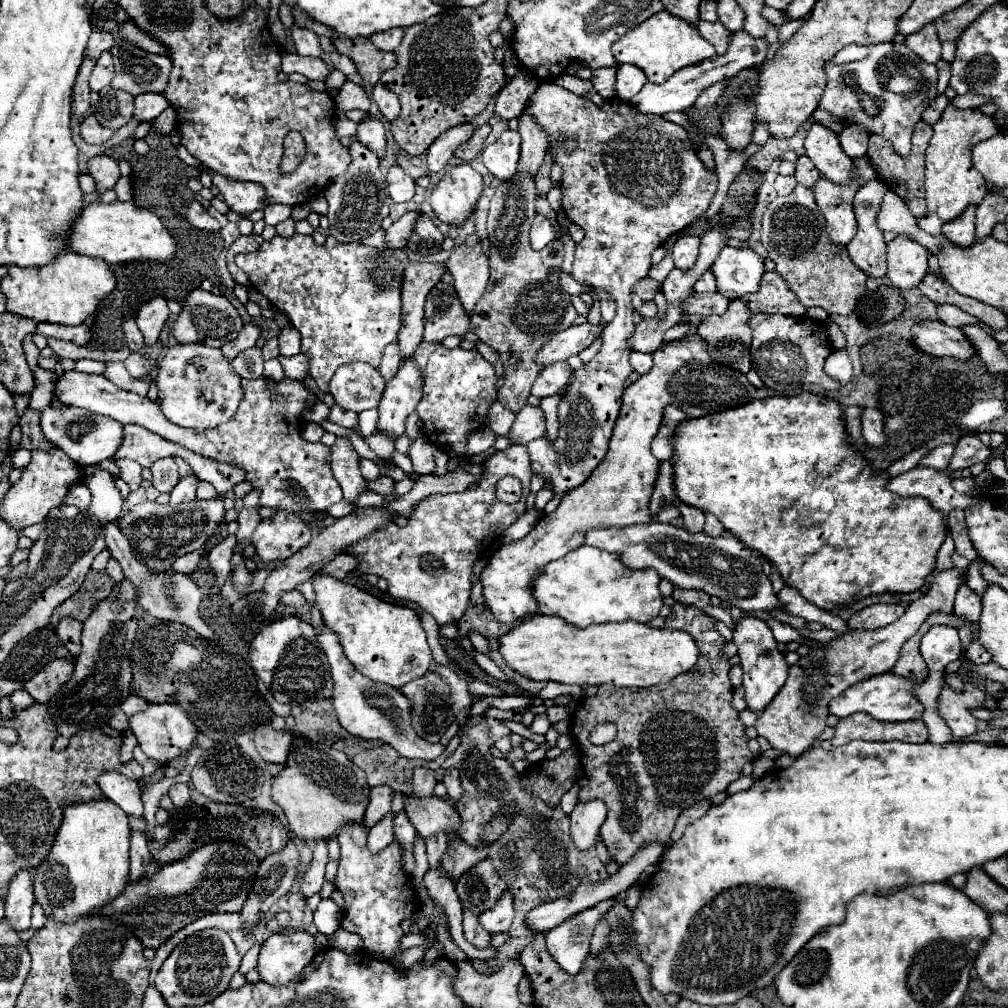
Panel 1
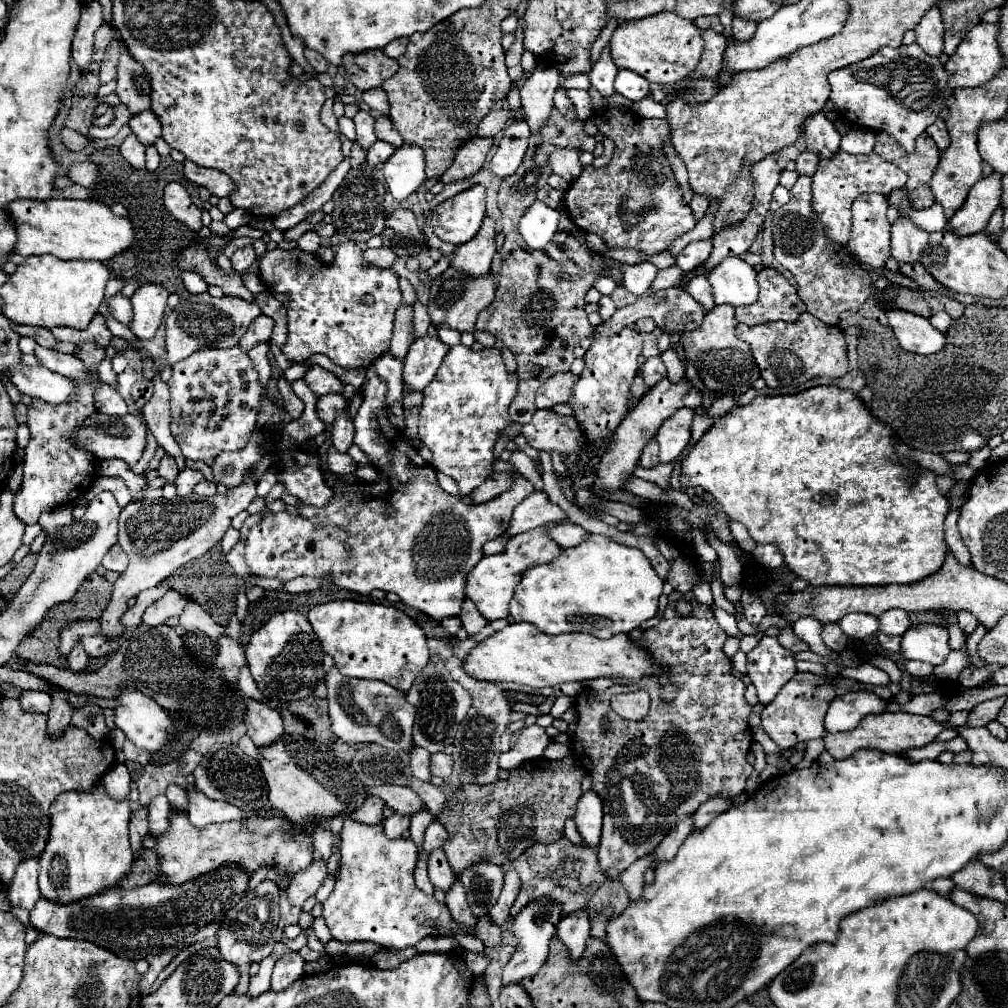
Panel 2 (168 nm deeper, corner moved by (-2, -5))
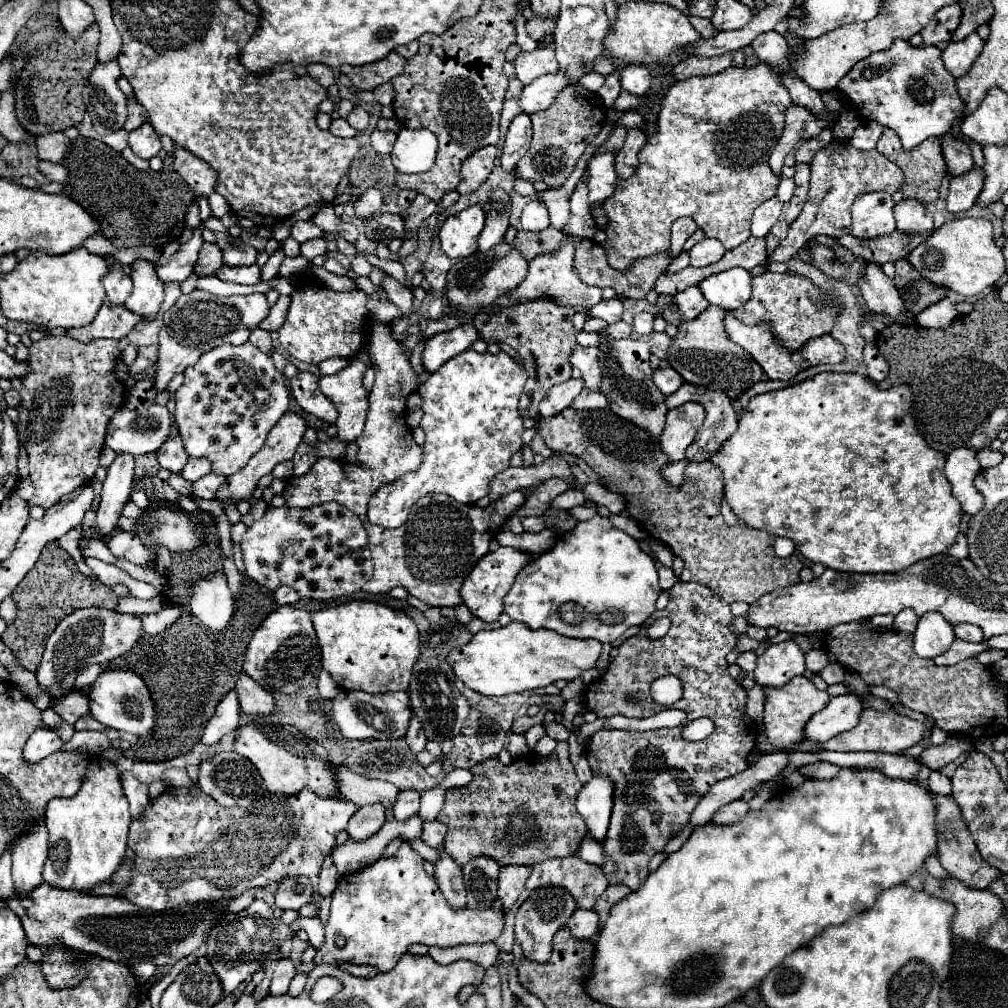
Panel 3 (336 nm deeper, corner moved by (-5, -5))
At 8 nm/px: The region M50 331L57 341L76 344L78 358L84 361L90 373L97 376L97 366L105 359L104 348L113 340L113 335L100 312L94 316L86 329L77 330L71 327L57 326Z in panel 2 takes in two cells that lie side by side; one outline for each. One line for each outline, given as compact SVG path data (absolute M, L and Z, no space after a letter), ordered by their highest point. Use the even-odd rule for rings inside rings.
M100 312L94 316L86 329L77 330L71 327L57 326L50 331L57 341L67 341L76 345L93 344L105 348L113 340L113 335L106 326L105 318Z
M80 344L77 347L78 352L76 354L78 358L84 361L90 373L97 376L97 366L105 359L105 349L93 344Z

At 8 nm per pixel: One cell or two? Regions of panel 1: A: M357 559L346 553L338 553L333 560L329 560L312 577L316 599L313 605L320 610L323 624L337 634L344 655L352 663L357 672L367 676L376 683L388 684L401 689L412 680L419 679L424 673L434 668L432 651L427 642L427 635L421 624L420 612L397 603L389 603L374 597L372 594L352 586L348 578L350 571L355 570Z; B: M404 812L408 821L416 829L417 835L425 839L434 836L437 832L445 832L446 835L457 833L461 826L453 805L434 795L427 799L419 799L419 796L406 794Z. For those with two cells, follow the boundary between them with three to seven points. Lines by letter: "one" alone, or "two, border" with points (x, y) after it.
A: two, border (317, 572), (331, 577), (345, 581)
B: one

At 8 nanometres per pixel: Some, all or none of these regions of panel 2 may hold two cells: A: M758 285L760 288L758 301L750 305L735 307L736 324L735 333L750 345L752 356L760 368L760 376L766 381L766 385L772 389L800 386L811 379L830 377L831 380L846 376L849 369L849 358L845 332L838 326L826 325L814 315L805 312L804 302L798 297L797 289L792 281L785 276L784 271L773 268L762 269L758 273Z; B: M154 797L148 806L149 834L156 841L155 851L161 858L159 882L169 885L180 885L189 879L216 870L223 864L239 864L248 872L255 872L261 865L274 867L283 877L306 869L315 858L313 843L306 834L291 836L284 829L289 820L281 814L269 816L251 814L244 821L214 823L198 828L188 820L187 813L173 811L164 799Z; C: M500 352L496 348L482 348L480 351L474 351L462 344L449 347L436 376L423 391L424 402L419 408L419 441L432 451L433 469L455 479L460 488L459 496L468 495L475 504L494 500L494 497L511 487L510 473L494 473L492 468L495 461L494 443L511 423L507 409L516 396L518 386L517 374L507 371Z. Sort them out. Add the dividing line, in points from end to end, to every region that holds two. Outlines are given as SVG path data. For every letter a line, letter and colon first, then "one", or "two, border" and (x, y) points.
A: two, border (804, 312), (792, 321), (773, 320), (762, 324), (739, 323)
B: two, border (173, 811), (169, 817), (169, 827), (163, 832), (153, 835)
C: two, border (492, 471), (478, 486), (467, 494)

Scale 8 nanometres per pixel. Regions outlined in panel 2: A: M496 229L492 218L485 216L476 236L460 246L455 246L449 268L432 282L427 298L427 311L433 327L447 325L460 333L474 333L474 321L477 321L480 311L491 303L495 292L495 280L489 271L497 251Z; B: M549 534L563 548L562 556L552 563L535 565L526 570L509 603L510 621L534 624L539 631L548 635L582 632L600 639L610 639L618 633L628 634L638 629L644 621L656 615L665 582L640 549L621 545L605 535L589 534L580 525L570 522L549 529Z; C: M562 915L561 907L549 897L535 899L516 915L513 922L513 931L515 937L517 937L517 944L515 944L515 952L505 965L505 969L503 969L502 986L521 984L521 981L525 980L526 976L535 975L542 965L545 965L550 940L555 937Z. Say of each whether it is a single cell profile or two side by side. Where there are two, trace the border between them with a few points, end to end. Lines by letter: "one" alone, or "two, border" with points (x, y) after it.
A: two, border (449, 268), (452, 267), (473, 279), (489, 274)
B: two, border (589, 534), (576, 546), (563, 548)
C: one

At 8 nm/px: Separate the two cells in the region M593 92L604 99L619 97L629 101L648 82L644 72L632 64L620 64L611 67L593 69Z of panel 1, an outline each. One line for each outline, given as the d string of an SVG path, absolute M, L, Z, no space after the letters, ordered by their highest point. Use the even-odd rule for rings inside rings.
M632 64L617 65L615 89L617 97L629 101L648 82L644 72Z
M617 66L602 67L593 69L591 81L594 85L593 92L598 92L604 99L609 99L617 95L615 81Z

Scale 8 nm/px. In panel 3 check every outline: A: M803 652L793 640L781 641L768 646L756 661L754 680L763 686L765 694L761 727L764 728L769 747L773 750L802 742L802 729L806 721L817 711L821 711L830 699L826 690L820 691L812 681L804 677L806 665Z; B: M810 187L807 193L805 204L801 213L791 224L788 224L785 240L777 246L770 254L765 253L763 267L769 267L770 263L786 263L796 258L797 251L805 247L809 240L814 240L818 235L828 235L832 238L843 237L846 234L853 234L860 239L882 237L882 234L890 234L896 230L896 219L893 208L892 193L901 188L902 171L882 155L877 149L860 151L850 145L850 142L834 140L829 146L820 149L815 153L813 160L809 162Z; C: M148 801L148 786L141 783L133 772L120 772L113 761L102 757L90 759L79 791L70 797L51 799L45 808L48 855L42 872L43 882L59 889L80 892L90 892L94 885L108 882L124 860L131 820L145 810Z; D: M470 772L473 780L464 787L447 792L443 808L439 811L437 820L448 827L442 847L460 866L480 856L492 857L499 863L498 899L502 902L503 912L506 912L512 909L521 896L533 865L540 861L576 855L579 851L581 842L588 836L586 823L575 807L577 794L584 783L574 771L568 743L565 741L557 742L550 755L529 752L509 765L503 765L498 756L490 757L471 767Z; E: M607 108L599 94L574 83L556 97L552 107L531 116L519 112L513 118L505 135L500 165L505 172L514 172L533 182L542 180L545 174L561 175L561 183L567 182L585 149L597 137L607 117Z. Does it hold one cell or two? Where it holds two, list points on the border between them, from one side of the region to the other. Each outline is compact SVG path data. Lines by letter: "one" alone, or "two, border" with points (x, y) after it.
A: two, border (802, 675), (794, 676), (780, 686), (765, 685), (763, 687)
B: two, border (891, 194), (887, 190), (862, 192), (850, 204), (851, 233)
C: two, border (120, 772), (121, 788), (126, 796), (132, 817)
D: two, border (501, 866), (503, 864), (527, 864), (531, 866)
E: two, border (530, 116), (531, 140), (528, 148), (516, 162), (514, 171)

